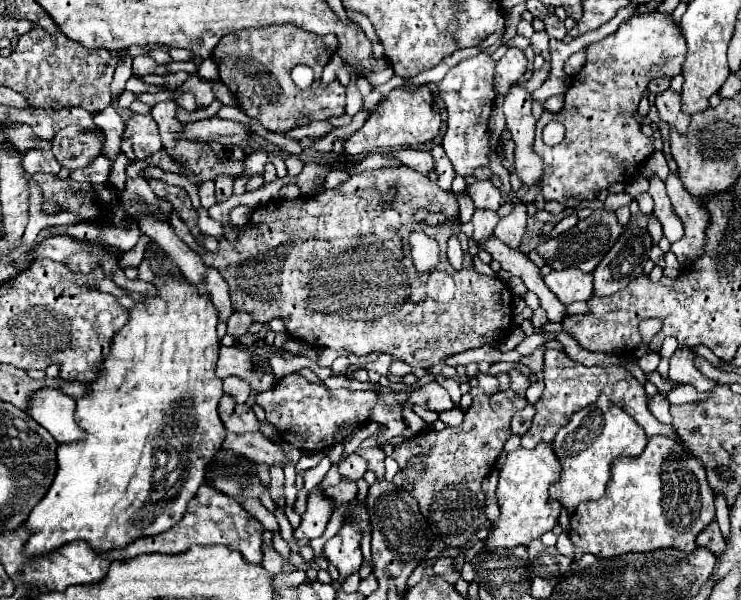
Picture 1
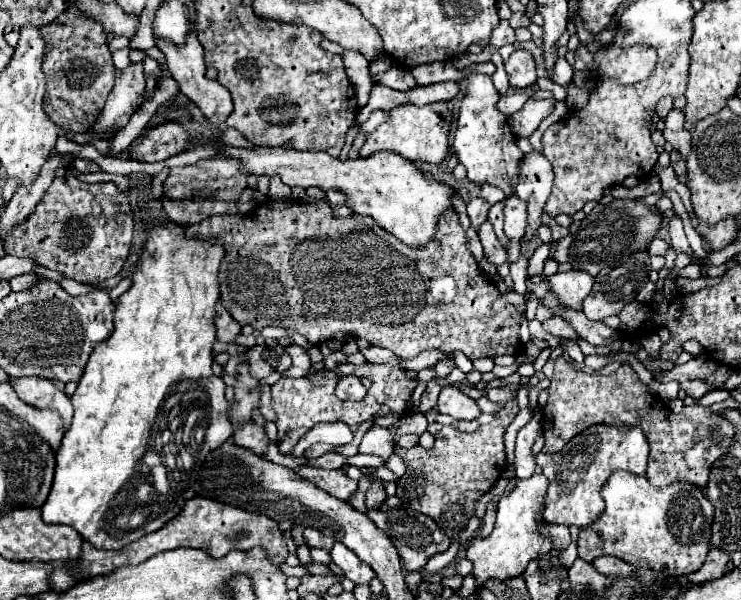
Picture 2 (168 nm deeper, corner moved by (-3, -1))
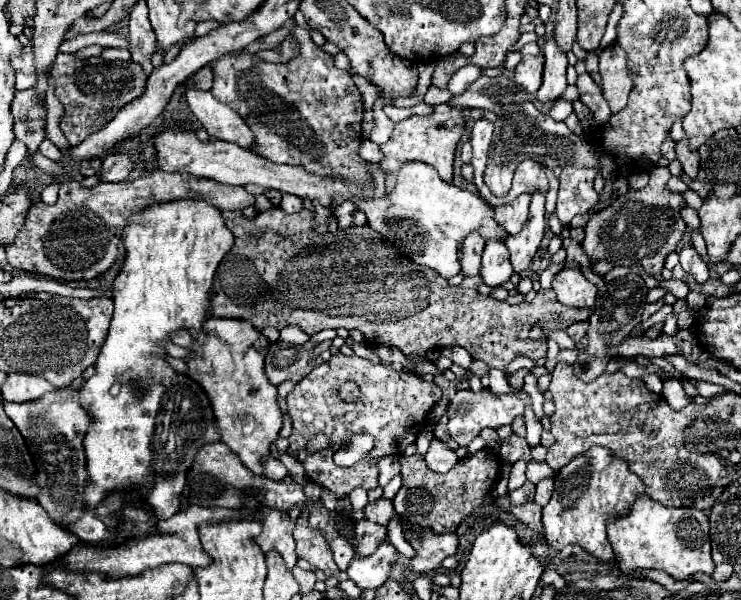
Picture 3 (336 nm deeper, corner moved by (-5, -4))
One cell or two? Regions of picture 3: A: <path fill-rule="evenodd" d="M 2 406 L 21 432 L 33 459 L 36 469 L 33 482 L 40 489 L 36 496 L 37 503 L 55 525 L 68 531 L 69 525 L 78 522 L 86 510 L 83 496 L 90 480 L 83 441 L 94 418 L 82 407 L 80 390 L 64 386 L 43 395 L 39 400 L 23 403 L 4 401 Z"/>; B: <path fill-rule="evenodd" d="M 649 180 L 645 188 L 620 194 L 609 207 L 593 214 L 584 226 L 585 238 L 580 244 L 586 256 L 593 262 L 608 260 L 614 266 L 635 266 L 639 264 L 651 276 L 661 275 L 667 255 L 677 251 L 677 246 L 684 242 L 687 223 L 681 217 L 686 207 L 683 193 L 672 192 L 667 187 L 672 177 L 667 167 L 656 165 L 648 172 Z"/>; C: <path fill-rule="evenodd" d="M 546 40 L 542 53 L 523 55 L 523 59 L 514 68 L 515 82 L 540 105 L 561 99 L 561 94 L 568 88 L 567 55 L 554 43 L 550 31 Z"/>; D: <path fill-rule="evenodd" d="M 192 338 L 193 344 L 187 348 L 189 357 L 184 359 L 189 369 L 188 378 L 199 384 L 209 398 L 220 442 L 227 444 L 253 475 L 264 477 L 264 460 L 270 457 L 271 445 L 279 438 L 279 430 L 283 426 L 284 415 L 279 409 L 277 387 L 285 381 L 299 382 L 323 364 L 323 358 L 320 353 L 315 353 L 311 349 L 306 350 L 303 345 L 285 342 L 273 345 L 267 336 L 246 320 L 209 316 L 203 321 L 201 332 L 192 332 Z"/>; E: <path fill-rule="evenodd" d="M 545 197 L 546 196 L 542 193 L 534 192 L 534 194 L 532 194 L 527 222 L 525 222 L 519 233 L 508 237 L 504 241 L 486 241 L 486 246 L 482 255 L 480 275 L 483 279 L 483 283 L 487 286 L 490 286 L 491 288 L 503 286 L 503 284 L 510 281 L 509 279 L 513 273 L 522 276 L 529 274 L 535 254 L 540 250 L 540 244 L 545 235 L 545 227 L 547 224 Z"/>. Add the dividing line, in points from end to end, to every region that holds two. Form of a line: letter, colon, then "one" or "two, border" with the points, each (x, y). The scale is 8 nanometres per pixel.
A: one
B: one
C: two, border (542, 52), (544, 63), (541, 83), (533, 96)
D: two, border (272, 344), (266, 351), (263, 368), (266, 377), (276, 387)
E: two, border (504, 241), (504, 246), (508, 251), (510, 266), (514, 272)

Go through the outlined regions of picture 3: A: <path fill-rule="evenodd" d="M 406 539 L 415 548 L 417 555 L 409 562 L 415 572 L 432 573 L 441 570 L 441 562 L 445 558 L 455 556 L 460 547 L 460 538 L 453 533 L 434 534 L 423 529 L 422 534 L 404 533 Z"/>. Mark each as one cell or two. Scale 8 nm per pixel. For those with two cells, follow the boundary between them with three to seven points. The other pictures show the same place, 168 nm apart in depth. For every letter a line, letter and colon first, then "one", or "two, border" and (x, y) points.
A: one

